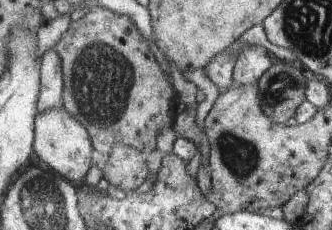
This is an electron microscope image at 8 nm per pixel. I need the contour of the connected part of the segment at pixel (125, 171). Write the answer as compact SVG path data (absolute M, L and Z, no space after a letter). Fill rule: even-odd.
M115 145L110 155L105 157L103 177L112 186L124 191L132 191L145 185L148 173L146 153L128 145Z

